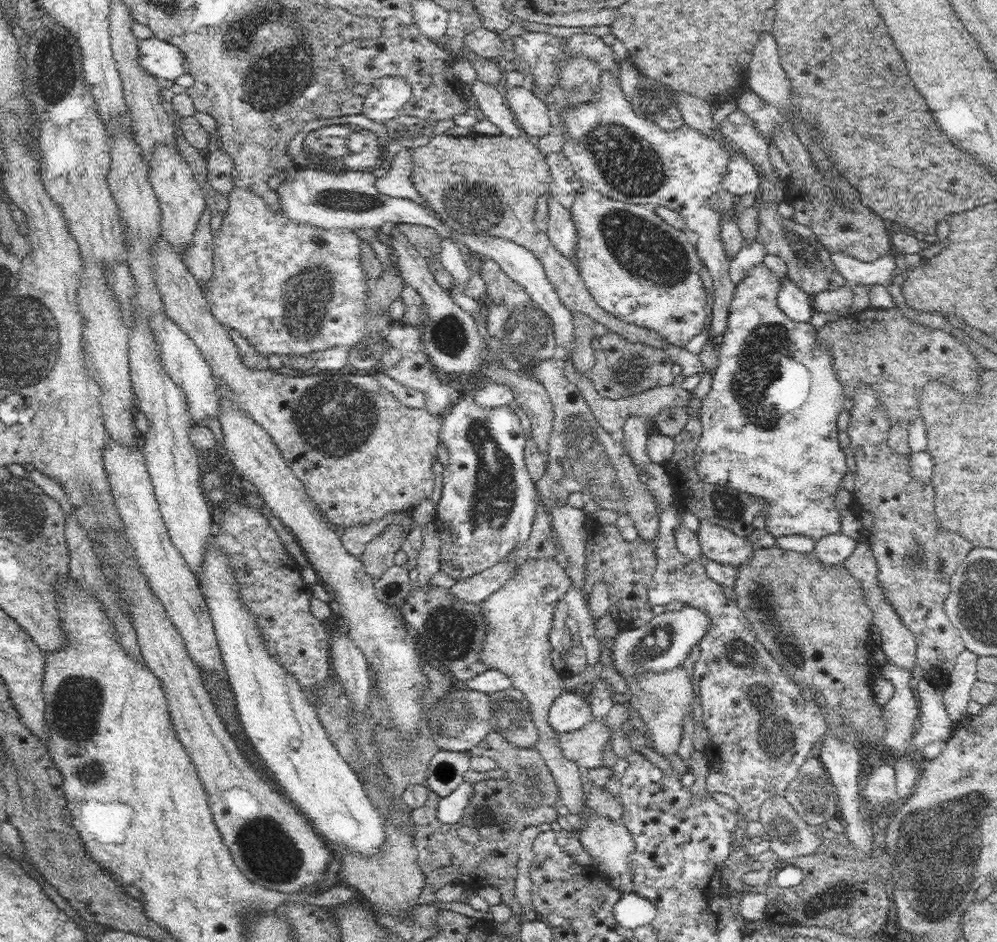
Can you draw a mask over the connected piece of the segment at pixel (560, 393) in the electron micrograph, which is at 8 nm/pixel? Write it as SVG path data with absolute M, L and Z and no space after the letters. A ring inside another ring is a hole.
M542 360L530 372L544 384L554 407L552 434L548 440L546 472L536 482L538 494L543 495L545 512L550 514L552 504L569 503L569 495L580 492L586 498L596 500L600 507L627 515L634 523L637 537L649 540L656 546L659 534L659 514L655 497L644 485L641 471L634 465L632 457L606 432L594 416L580 390L566 378L565 361Z

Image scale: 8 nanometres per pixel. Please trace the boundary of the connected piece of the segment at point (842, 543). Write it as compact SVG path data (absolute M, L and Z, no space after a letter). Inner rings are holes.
M842 532L829 535L816 542L814 555L824 567L843 564L857 548L857 542Z

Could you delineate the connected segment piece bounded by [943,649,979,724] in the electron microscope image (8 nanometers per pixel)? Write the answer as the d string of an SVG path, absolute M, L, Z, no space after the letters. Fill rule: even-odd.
M964 650L958 656L954 670L950 672L948 684L944 689L943 701L948 716L953 724L958 724L966 718L966 708L970 702L970 692L976 682L976 660L979 655L971 650Z

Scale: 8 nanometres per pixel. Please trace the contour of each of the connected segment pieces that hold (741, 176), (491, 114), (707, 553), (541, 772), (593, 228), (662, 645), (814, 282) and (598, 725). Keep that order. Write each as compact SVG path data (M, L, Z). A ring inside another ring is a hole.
M742 152L731 158L723 178L724 189L741 197L743 194L755 194L759 183L758 173Z
M476 80L471 86L471 92L480 108L480 116L490 120L500 130L500 134L510 138L523 134L514 122L515 114L512 109L506 106L505 96L500 94L497 88Z
M708 521L700 522L697 538L706 561L715 561L722 565L738 568L749 564L755 552L747 538L736 536Z
M491 730L484 736L484 740L468 753L471 758L474 756L493 758L499 765L499 768L506 771L504 778L510 781L512 797L516 798L516 801L524 803L526 807L536 808L542 805L558 806L559 790L557 789L555 778L536 748L517 747L510 743L506 737Z
M580 186L580 188L576 191L571 212L571 218L578 236L576 246L576 255L578 257L577 269L582 277L582 280L586 283L588 291L592 294L594 301L596 301L606 312L613 314L616 318L619 318L624 322L634 323L638 326L658 331L658 334L660 334L660 336L664 336L664 339L666 339L669 344L685 347L686 344L694 338L694 336L698 336L698 334L702 332L702 328L704 328L704 320L706 320L704 307L707 303L707 291L704 288L704 285L702 285L700 275L698 275L702 262L700 262L699 255L697 254L697 248L688 241L686 231L682 231L666 223L661 217L656 215L654 207L655 205L653 204L639 205L614 200L613 198L602 194L600 191Z
M683 605L680 609L654 615L654 618L644 626L635 630L622 630L614 638L614 650L611 655L613 666L624 680L641 675L644 671L659 673L672 670L684 664L692 648L705 638L710 626L711 619L708 613L692 605Z
M764 201L759 210L757 218L757 238L763 244L765 251L778 255L786 261L788 267L787 277L806 294L815 294L824 292L826 290L837 290L843 285L847 285L846 279L838 270L833 270L830 277L824 266L822 260L818 255L819 248L823 244L818 240L814 231L810 227L798 223L794 218L783 218L778 211L779 203L776 201Z
M594 717L586 726L560 734L560 747L568 759L578 764L580 773L603 765L602 754L612 736L605 719Z

